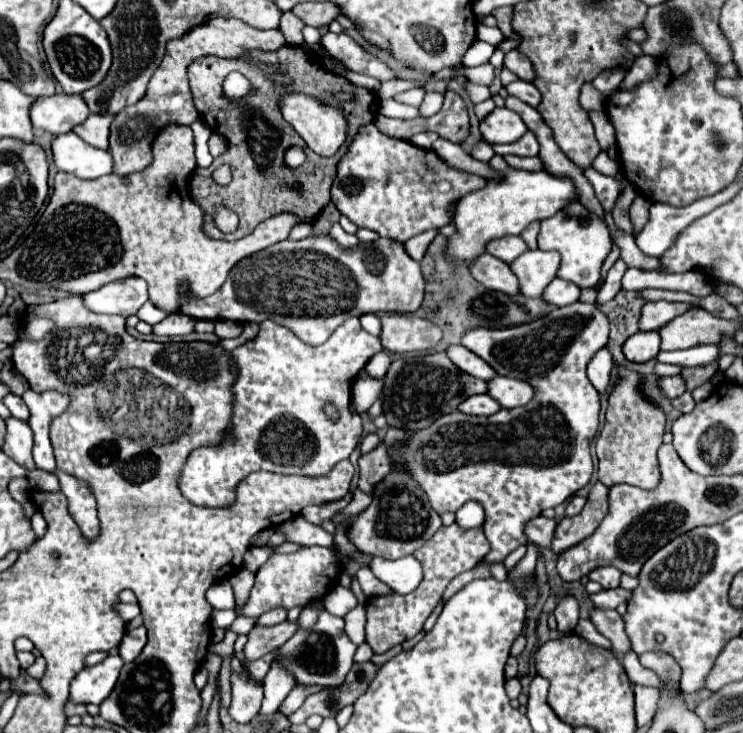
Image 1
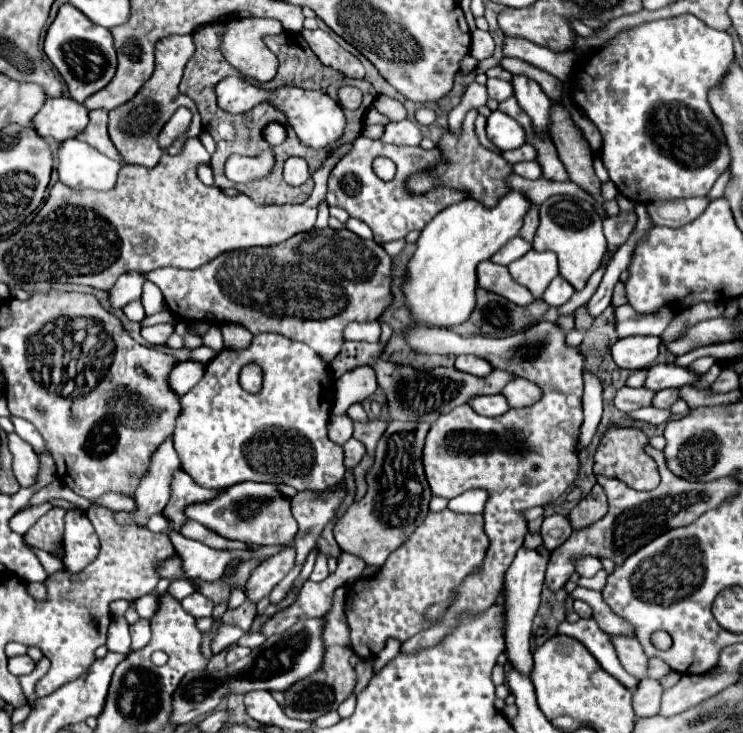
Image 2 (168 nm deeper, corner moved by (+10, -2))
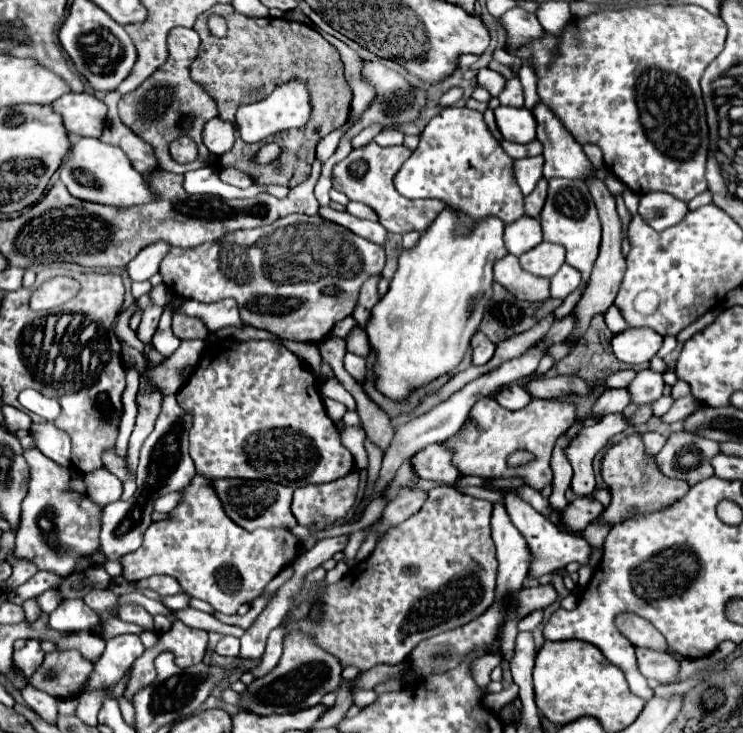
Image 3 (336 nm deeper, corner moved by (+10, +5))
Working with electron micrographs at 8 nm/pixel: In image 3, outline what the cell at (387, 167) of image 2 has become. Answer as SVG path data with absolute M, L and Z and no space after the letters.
M385 129L381 133L375 135L375 143L381 147L391 147L391 145L399 145L403 143L403 133L397 131L397 129Z

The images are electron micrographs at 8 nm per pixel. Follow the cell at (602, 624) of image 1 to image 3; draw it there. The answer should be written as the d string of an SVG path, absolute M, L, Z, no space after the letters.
M637 647L637 661L639 661L639 671L643 677L655 679L663 685L677 683L679 661L675 661L675 657L661 651Z

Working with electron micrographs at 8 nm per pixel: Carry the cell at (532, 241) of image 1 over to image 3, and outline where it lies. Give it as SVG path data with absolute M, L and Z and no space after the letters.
M543 177L543 179L537 183L535 191L525 197L525 213L527 213L529 217L539 217L539 213L541 213L541 209L543 209L543 205L545 205L545 197L547 197L547 179Z

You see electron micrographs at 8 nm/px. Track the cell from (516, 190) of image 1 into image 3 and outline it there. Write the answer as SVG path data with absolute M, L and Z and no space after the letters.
M443 209L425 235L421 235L417 247L401 253L389 291L371 309L369 321L365 325L371 351L375 353L375 389L391 401L407 401L415 389L433 383L463 361L469 341L479 329L483 311L493 295L493 265L497 259L503 259L509 253L503 243L501 219L483 219L467 237L455 237L455 225L457 213L453 209Z

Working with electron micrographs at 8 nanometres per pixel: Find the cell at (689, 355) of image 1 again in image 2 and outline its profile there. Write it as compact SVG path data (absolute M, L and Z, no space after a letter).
M665 362L665 364L649 366L649 374L647 374L645 386L655 390L655 392L659 392L663 388L697 384L699 378L701 378L701 374L693 372L689 366L679 366L675 362Z

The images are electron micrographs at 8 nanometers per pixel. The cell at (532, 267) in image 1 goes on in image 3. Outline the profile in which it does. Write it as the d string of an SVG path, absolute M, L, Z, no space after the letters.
M543 241L531 251L523 253L519 261L521 261L521 267L533 275L553 277L557 269L565 263L565 247Z

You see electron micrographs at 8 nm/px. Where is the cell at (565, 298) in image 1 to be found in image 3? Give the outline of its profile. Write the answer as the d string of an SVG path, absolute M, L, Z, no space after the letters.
M563 265L553 277L551 277L551 297L565 299L569 293L573 293L581 285L581 273L573 269L571 265Z

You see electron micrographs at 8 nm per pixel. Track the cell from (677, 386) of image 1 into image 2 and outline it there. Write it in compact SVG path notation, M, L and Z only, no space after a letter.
M641 386L641 388L621 388L615 396L615 406L621 410L621 412L633 412L637 408L643 408L643 406L651 406L651 400L653 400L655 392L649 392L649 388Z

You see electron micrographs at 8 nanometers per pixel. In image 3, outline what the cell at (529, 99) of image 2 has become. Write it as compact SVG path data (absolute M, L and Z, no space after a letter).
M539 103L533 109L537 119L537 139L543 143L545 171L547 179L551 177L567 177L575 181L587 181L595 177L595 167L583 153L581 145L563 129L561 121Z

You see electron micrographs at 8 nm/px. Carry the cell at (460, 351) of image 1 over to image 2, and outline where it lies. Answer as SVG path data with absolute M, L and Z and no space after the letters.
M457 356L455 368L473 376L489 376L489 372L493 370L483 358L477 358L477 356Z

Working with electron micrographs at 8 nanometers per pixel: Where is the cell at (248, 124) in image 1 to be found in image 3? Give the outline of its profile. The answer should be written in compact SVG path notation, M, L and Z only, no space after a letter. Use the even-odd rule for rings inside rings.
M215 5L213 9L201 13L193 29L201 35L201 47L197 59L191 65L191 79L209 89L209 95L213 95L219 105L219 117L225 121L233 121L237 107L265 99L275 87L287 83L289 79L303 79L309 85L309 91L313 93L313 113L309 123L301 129L281 131L263 141L277 143L281 147L281 171L271 165L255 163L255 155L263 143L243 145L241 149L233 149L219 157L219 167L239 167L251 173L259 185L275 183L297 187L303 183L311 173L311 163L315 161L315 145L327 133L343 127L351 109L351 89L343 77L343 61L339 59L337 49L305 23L271 17L251 19L233 11L231 5ZM211 13L219 13L227 19L227 37L213 37L207 29L207 19Z

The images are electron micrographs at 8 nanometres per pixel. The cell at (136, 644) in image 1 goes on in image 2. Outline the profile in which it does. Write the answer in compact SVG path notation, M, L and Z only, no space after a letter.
M137 620L131 624L131 652L141 650L149 640L151 640L151 630L149 630L149 620Z

